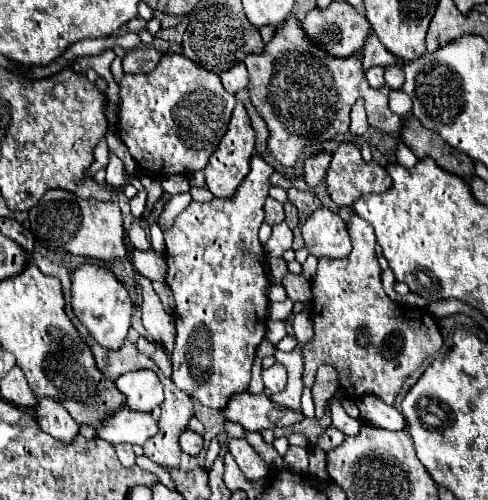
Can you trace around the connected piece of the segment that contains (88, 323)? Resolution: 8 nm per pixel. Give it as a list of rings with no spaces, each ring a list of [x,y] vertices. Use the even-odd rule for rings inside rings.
[[[81,264],[73,272],[71,308],[77,320],[89,330],[93,340],[105,350],[119,350],[131,328],[131,298],[127,288],[107,268],[95,264]]]

